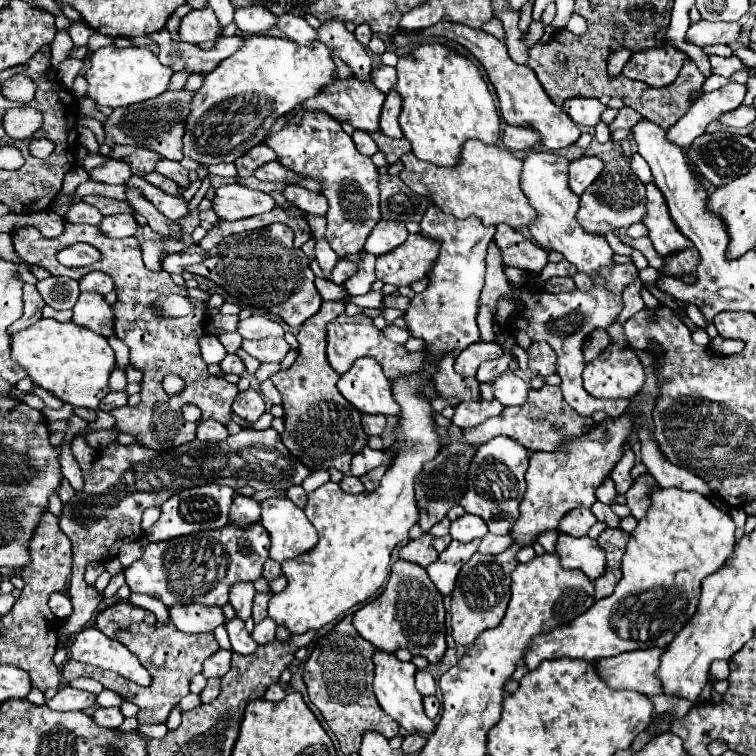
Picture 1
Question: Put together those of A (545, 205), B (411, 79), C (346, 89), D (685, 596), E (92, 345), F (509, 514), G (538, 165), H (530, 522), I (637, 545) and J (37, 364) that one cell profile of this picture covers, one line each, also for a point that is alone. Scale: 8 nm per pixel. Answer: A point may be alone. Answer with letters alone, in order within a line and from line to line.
A G
B
C
D I
E J
F
H

